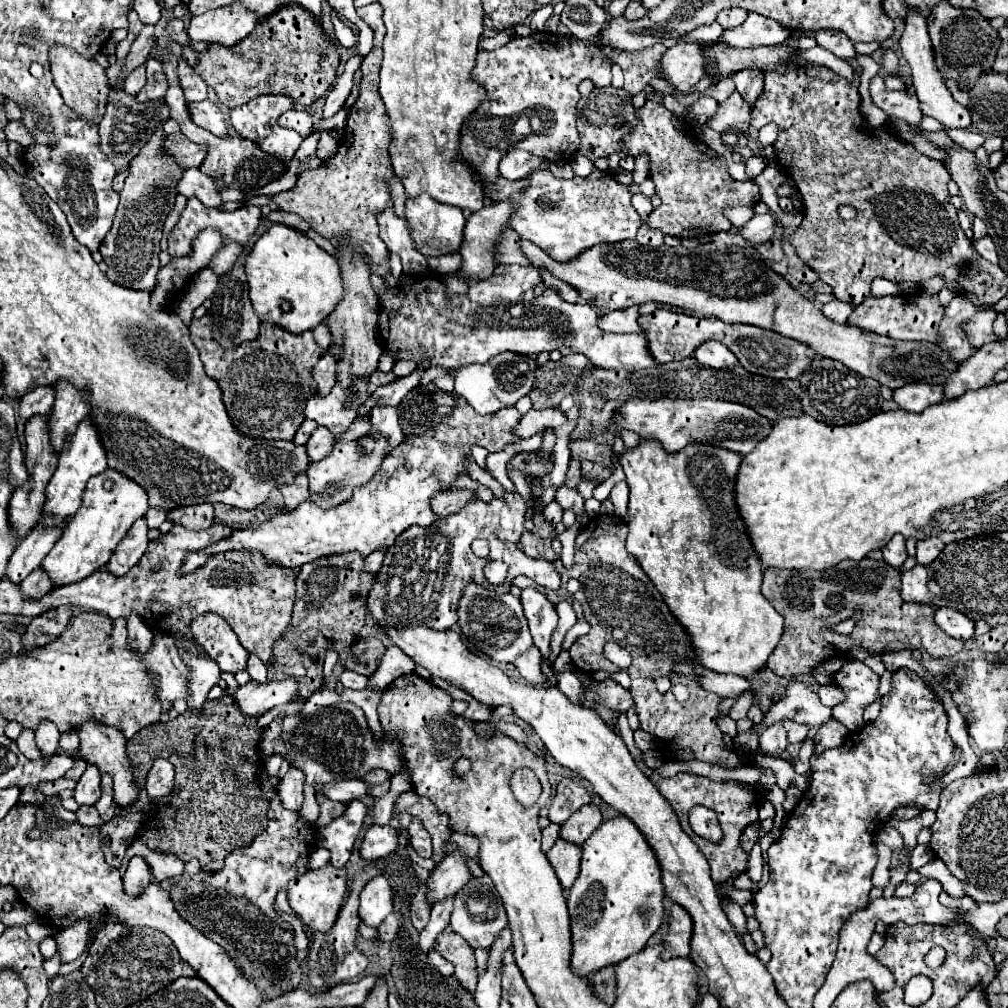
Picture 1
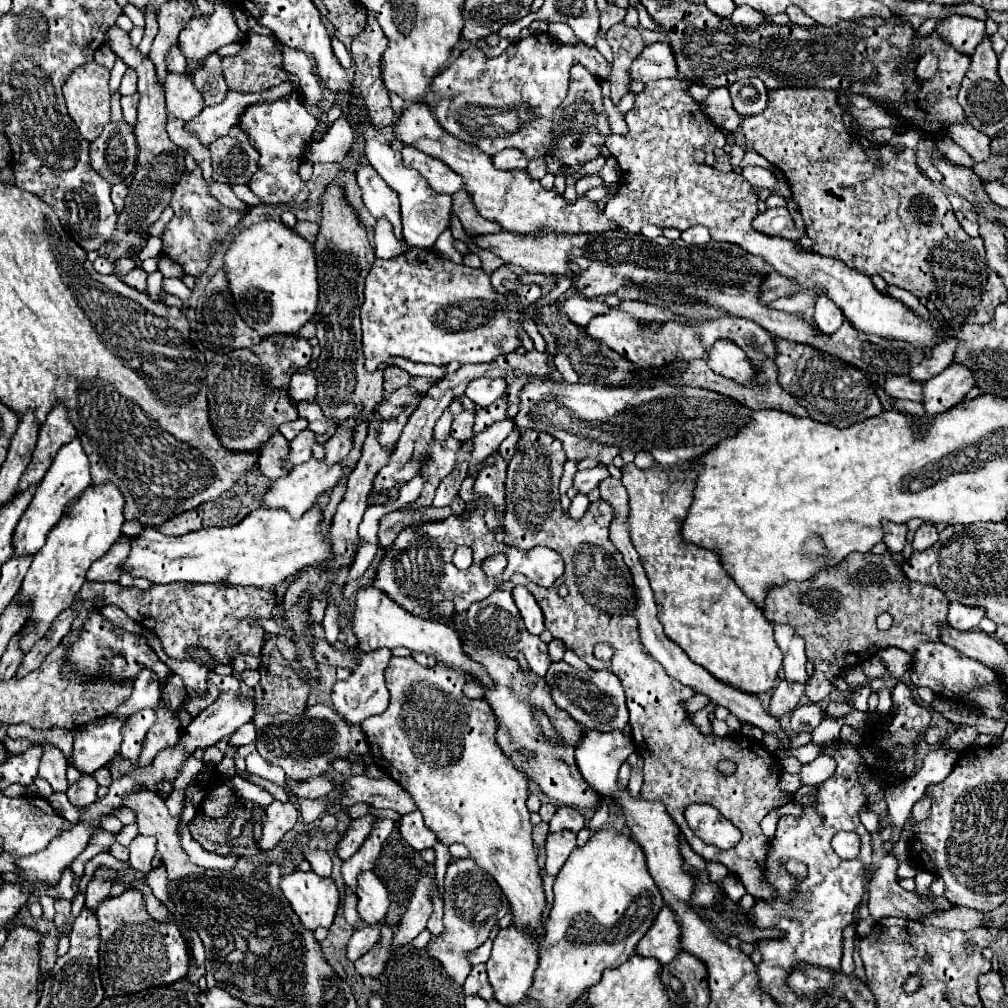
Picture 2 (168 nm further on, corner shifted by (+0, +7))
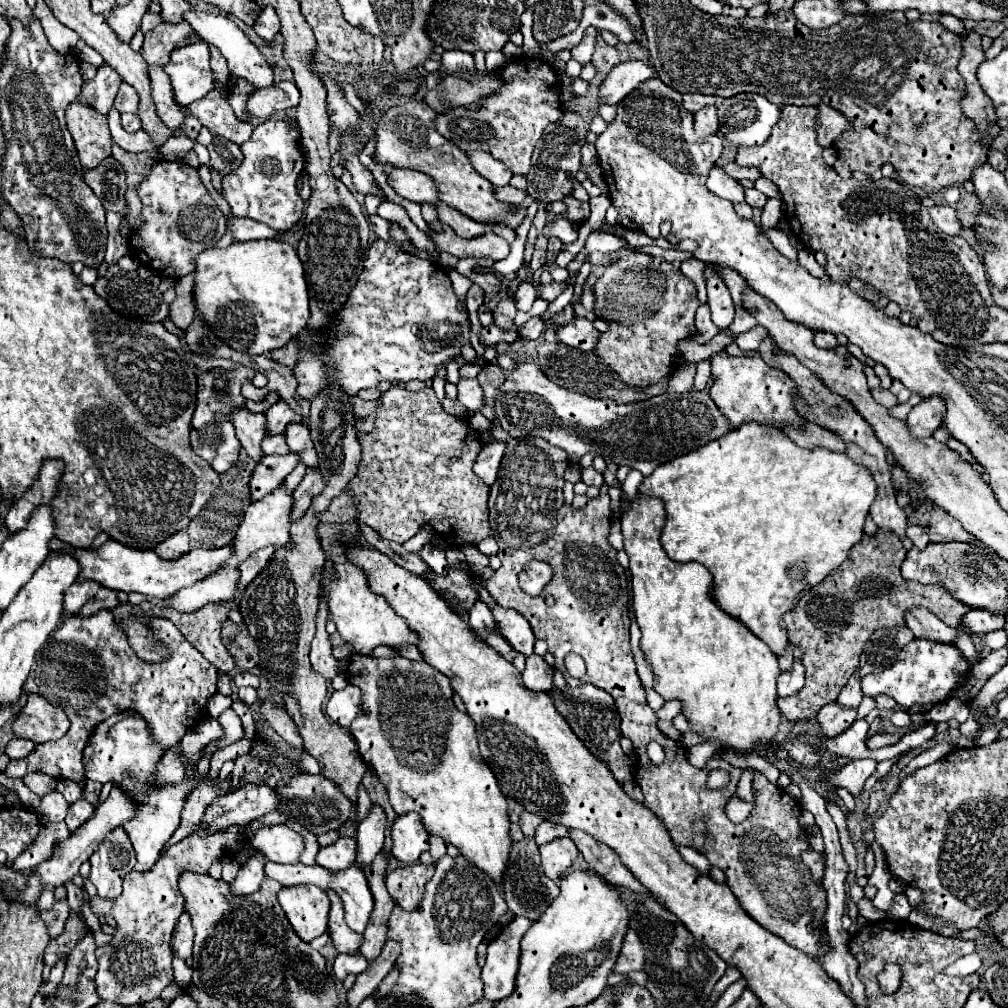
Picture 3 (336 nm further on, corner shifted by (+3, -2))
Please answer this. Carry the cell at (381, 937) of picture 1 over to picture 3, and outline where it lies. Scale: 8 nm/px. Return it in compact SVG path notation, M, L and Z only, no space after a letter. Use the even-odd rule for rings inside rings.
M338 954L334 960L334 976L342 982L348 974L358 976L368 968L368 960L362 954Z

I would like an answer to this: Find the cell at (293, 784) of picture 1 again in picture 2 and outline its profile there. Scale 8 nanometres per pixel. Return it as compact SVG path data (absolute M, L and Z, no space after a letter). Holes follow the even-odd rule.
M273 799L273 803L267 807L267 821L263 823L263 837L259 841L259 847L263 851L271 851L285 837L285 833L293 829L297 819L299 811L293 801L283 803Z

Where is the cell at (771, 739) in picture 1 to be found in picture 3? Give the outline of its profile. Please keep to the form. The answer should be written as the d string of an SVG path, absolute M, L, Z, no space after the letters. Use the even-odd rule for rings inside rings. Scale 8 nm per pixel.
M794 658L794 666L778 676L778 694L784 696L794 696L800 692L804 686L804 666L800 658Z

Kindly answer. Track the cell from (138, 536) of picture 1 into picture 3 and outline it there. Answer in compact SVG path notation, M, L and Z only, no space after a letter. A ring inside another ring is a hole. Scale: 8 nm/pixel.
M86 580L86 582L76 582L68 592L64 592L64 612L66 614L76 614L80 608L100 590L100 584Z

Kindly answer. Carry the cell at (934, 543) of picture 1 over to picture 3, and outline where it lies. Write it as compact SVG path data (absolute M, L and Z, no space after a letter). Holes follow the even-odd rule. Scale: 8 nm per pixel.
M908 524L908 528L906 528L906 536L914 542L914 546L918 546L920 550L922 548L926 548L928 546L928 534L924 532L924 528L920 528L920 526L914 526L914 524Z

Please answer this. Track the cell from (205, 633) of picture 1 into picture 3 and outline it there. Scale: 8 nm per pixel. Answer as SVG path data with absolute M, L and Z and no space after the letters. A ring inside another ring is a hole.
M242 672L242 674L236 674L236 676L234 676L234 684L236 684L236 686L252 686L252 688L258 688L260 678L254 676L254 674Z

